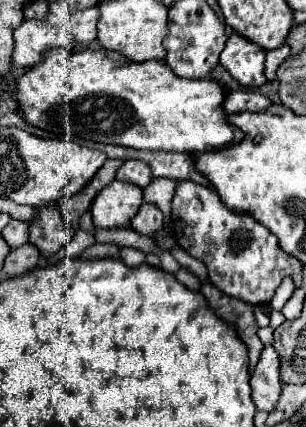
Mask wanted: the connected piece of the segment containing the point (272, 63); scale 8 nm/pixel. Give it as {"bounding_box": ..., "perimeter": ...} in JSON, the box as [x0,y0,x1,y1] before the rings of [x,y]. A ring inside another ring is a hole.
{"bounding_box":[264,45,290,81],"perimeter":[[[284,45],[284,47],[278,47],[278,51],[266,51],[266,63],[264,63],[264,75],[268,81],[276,79],[276,69],[280,65],[280,61],[284,61],[290,53],[290,47]]]}

